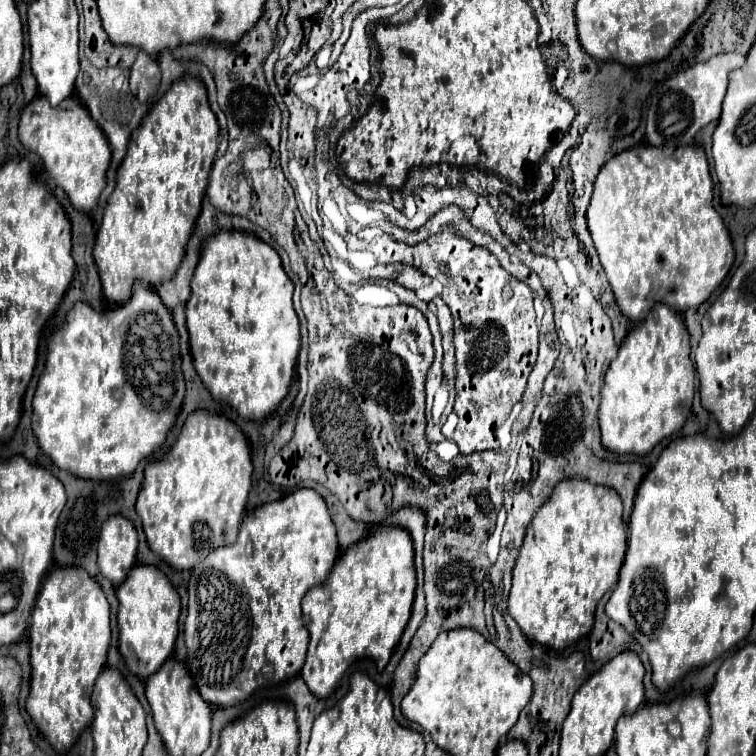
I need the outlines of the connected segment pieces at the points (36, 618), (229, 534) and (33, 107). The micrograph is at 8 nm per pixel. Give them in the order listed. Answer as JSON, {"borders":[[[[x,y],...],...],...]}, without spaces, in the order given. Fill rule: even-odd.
{"borders":[[[[57,567],[53,569],[39,591],[39,597],[33,607],[31,627],[29,627],[29,645],[31,645],[31,695],[27,701],[27,711],[39,731],[49,739],[49,743],[57,749],[69,749],[79,733],[91,723],[93,707],[91,693],[97,675],[105,667],[107,647],[111,639],[109,627],[109,603],[105,599],[99,583],[85,573],[85,569],[77,567]]],[[[203,409],[191,413],[167,455],[159,463],[145,467],[143,487],[137,497],[137,515],[141,517],[151,551],[175,569],[191,569],[215,547],[235,543],[251,491],[251,475],[253,465],[245,433],[223,415],[213,415]]],[[[37,95],[21,113],[19,141],[43,159],[47,173],[67,193],[77,211],[89,213],[95,209],[99,195],[105,189],[105,171],[111,161],[111,149],[99,125],[89,117],[89,111],[79,99],[67,97],[57,107],[49,107],[47,97]]]]}

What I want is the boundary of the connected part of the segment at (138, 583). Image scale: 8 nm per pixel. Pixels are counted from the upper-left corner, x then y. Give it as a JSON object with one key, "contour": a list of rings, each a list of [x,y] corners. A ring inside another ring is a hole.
{"contour":[[[135,565],[129,577],[117,587],[119,599],[119,651],[127,667],[139,675],[153,675],[173,653],[181,601],[169,579],[155,565]]]}

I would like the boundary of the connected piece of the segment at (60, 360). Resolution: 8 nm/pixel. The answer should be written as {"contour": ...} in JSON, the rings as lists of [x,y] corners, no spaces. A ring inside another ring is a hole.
{"contour":[[[137,281],[137,285],[133,285],[133,297],[111,311],[95,311],[93,307],[89,307],[87,303],[75,303],[73,309],[67,313],[65,321],[51,333],[51,337],[47,339],[47,361],[45,361],[45,369],[39,377],[37,383],[37,391],[33,397],[33,435],[37,437],[37,443],[41,447],[41,451],[53,461],[55,467],[69,471],[77,477],[83,479],[115,479],[115,477],[125,477],[131,475],[139,461],[145,459],[147,455],[151,455],[167,437],[169,429],[175,423],[175,417],[181,409],[181,401],[185,397],[185,383],[183,383],[183,373],[181,373],[181,353],[179,353],[179,335],[171,317],[171,311],[163,305],[161,297],[157,297],[157,293],[147,287],[141,285],[141,281]]]}

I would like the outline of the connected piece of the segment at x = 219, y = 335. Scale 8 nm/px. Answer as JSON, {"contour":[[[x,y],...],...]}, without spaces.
{"contour":[[[221,229],[201,245],[199,263],[191,281],[191,297],[185,309],[191,355],[207,391],[215,399],[233,405],[241,417],[261,421],[271,415],[287,395],[299,353],[299,319],[291,295],[293,283],[285,275],[277,251],[255,235]]]}

